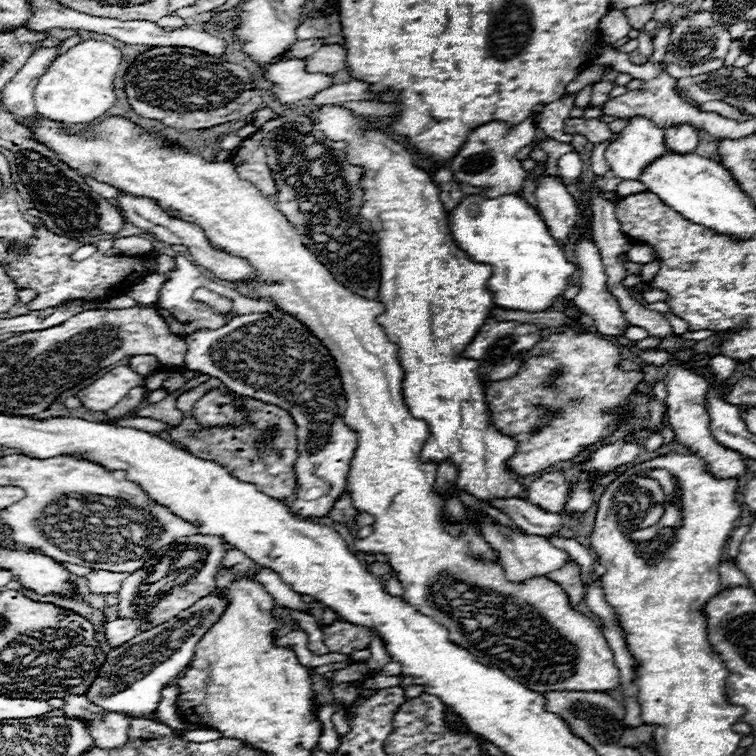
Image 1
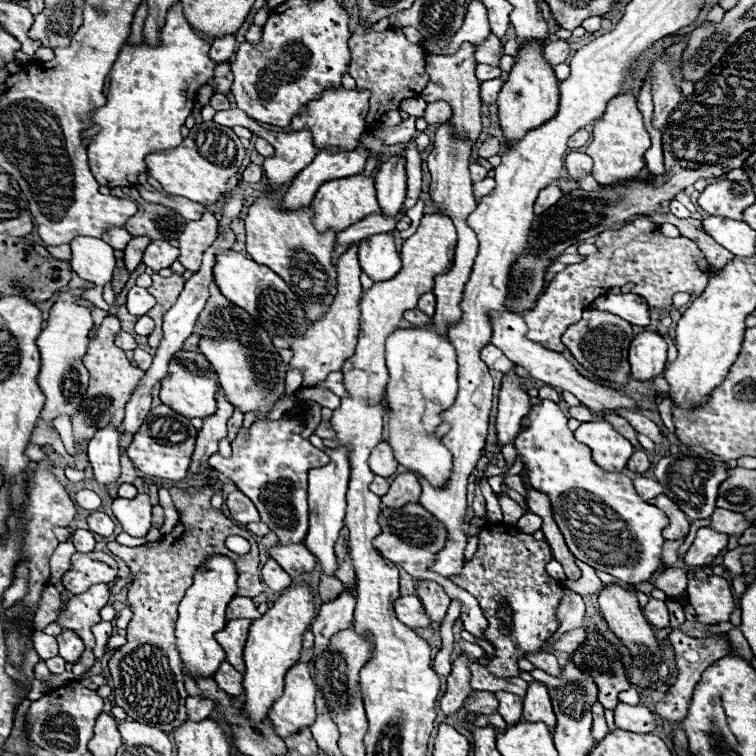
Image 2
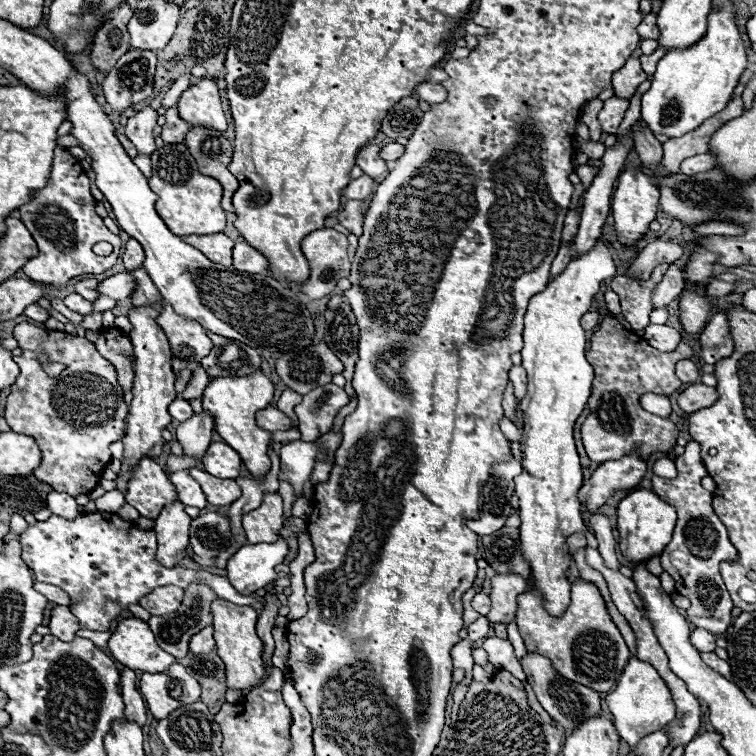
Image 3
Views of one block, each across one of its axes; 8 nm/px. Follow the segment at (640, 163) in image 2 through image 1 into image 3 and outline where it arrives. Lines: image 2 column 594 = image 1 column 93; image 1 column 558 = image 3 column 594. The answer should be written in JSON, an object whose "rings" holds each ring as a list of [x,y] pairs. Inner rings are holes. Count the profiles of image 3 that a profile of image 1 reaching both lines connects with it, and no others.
{"rings":[[[576,580],[572,584],[572,602],[562,618],[554,618],[546,614],[540,600],[542,600],[540,592],[536,590],[528,590],[518,596],[516,624],[524,638],[526,650],[554,660],[552,662],[554,670],[568,680],[574,680],[598,692],[612,690],[616,678],[620,676],[620,672],[624,670],[624,664],[630,658],[630,652],[622,634],[610,620],[598,588],[590,582]],[[576,644],[596,644],[596,646],[576,646]],[[556,660],[562,660],[562,662],[556,662]]]}

